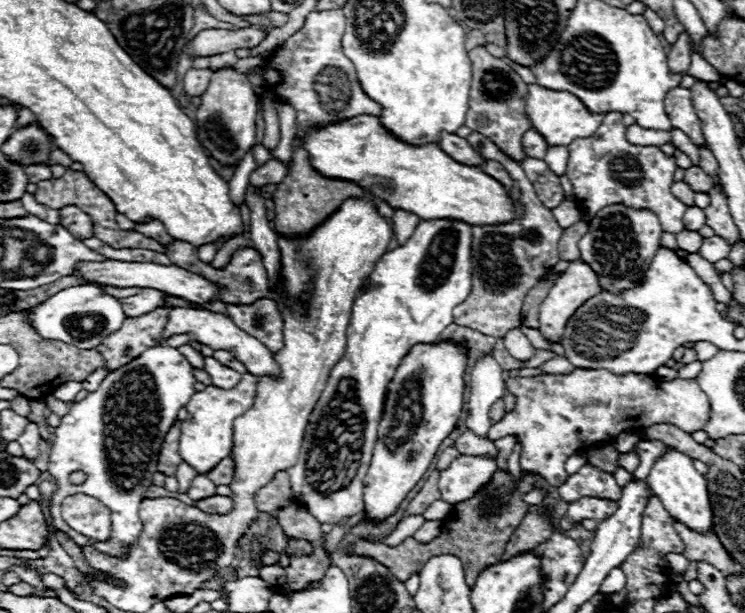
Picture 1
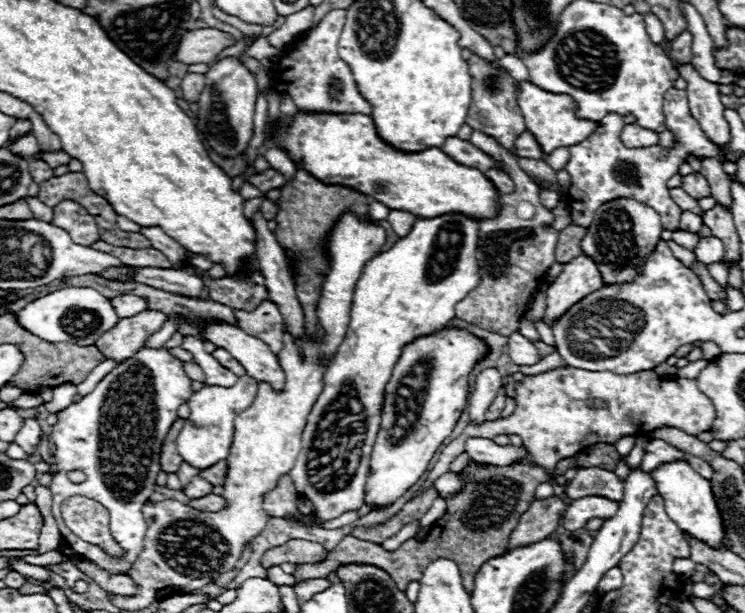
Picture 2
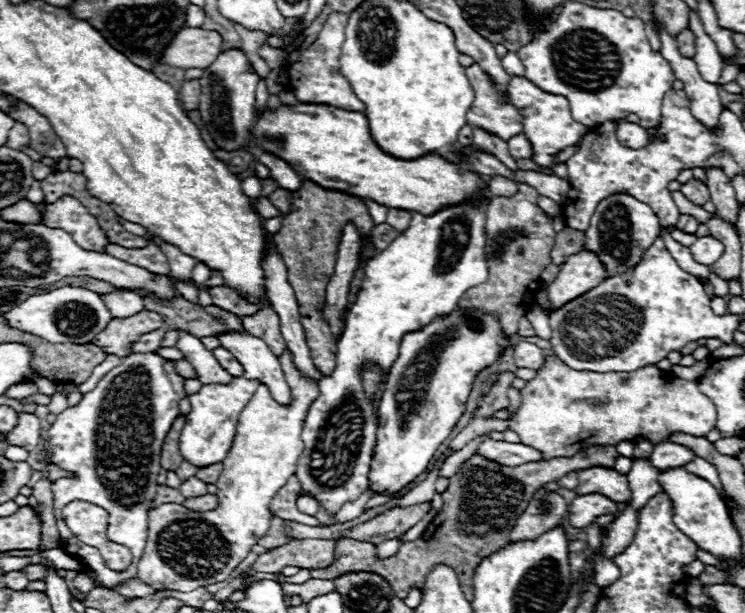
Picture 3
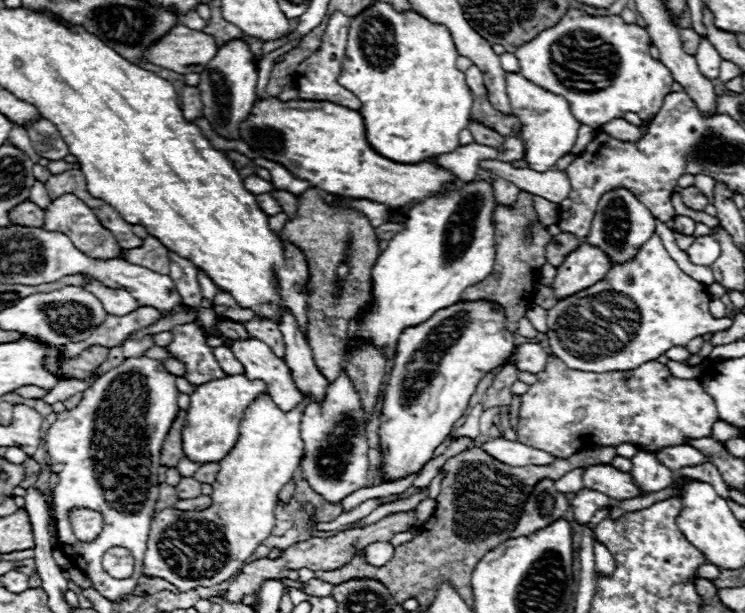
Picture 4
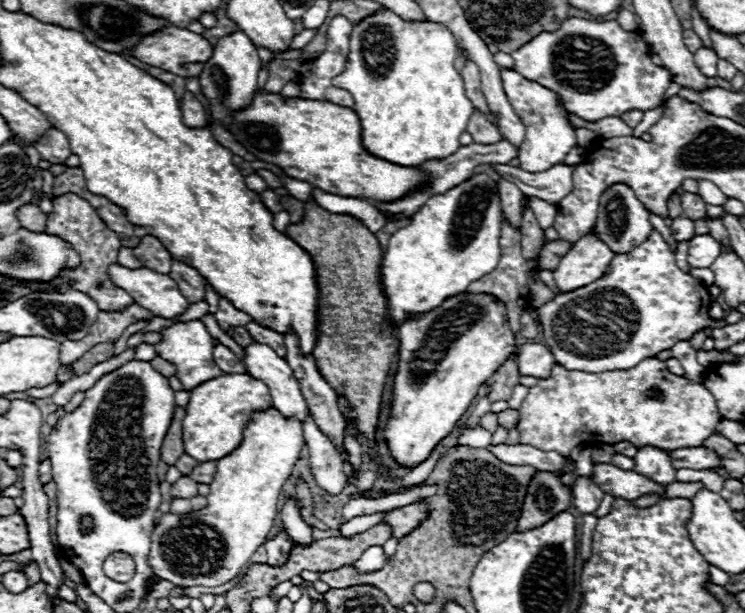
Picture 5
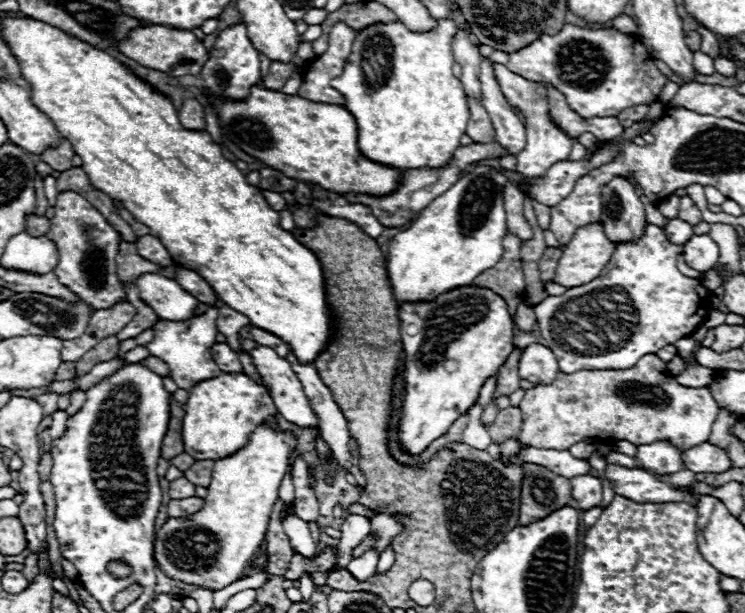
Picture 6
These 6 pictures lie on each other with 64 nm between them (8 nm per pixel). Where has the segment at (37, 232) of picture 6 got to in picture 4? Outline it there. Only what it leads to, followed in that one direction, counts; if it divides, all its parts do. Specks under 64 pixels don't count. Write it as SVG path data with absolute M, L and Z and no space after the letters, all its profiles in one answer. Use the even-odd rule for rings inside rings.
M28 200L24 204L18 204L16 208L12 208L10 216L12 216L12 222L20 224L20 226L28 226L28 228L44 226L44 210Z

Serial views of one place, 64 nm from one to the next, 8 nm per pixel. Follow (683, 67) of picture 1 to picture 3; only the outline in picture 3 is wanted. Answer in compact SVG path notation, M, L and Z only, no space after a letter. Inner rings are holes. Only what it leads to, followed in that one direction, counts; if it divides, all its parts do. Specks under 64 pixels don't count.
M686 28L686 30L684 30L684 32L680 32L676 38L678 38L678 46L680 46L680 52L684 52L684 56L692 58L692 56L694 56L694 40L696 40L694 32Z

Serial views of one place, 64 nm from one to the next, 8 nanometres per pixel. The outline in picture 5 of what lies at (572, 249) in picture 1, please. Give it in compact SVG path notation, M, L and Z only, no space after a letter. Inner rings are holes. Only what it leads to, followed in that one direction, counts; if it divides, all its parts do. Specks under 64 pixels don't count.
M562 240L548 242L548 244L542 248L538 268L540 268L540 270L556 270L560 258L568 252L568 248L570 248L570 242L562 242Z

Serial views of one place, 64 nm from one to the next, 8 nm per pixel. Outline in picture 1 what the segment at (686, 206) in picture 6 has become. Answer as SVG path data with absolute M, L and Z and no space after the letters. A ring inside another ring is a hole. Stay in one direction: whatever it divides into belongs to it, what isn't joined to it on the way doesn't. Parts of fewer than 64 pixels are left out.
M692 166L692 168L686 170L684 182L686 182L694 192L704 192L704 194L706 194L706 192L712 188L710 176L708 176L702 168L698 168L698 166Z

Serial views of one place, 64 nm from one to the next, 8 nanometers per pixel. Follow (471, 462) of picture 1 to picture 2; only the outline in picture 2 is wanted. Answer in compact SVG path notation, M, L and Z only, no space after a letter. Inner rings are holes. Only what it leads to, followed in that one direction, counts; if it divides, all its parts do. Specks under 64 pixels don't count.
M446 472L446 474L442 474L442 476L436 480L434 486L436 486L438 494L440 494L442 498L446 498L448 494L460 490L464 484L462 484L462 480L460 480L460 474L450 474L450 472Z

